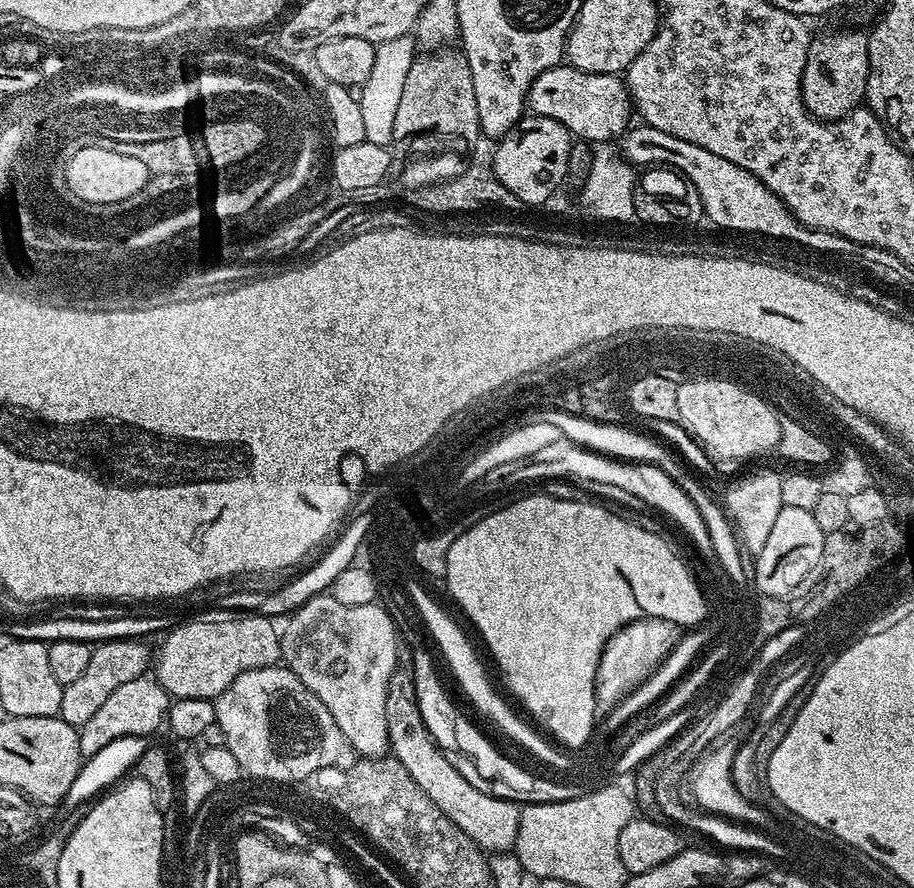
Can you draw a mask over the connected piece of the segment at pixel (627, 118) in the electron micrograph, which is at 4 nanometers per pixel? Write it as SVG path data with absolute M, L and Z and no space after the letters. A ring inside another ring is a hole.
M567 62L540 72L528 91L528 108L537 116L562 122L573 137L580 139L581 136L589 142L619 141L634 120L632 97L628 95L625 81L619 75L583 72Z

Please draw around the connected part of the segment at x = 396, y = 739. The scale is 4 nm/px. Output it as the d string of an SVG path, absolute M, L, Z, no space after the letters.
M396 671L390 678L390 686L386 694L386 726L388 727L388 746L391 755L398 763L406 766L410 778L418 782L418 786L485 853L504 852L516 843L518 826L520 825L521 805L515 800L504 800L492 796L483 787L475 788L454 765L451 764L445 751L436 744L430 730L422 720L422 712L418 708L415 697L415 678L411 671Z

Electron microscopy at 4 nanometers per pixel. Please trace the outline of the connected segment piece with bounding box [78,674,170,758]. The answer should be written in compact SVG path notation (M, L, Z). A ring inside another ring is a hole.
M145 674L133 678L131 682L125 682L123 686L118 686L118 690L114 690L114 694L110 694L110 698L106 698L106 702L102 702L102 706L98 706L98 710L94 710L94 715L78 729L81 757L87 758L98 754L98 750L110 746L110 742L118 738L151 737L151 732L158 731L165 723L169 703L168 691L151 675Z

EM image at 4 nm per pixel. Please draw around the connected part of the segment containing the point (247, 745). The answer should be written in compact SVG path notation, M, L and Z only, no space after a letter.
M283 666L246 670L226 686L226 690L214 701L216 705L216 725L224 735L224 747L233 751L236 756L257 774L257 781L277 780L283 786L292 777L304 776L310 771L323 771L326 767L337 770L340 767L352 767L358 759L355 750L346 742L346 734L338 730L338 722L322 706L322 702L311 692L300 679Z

